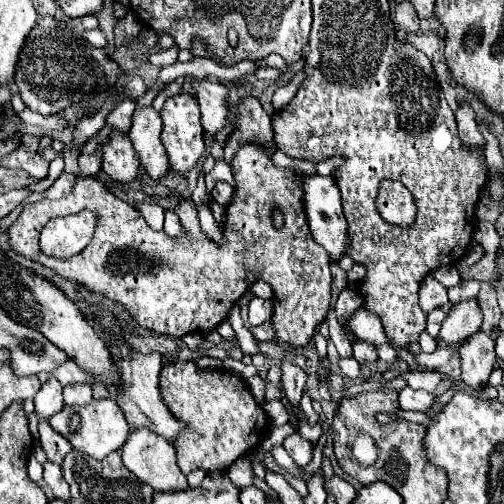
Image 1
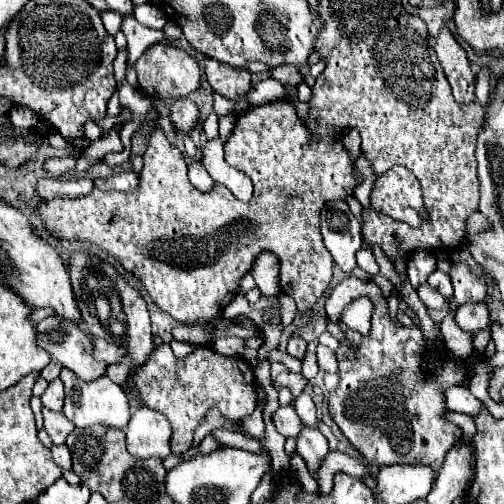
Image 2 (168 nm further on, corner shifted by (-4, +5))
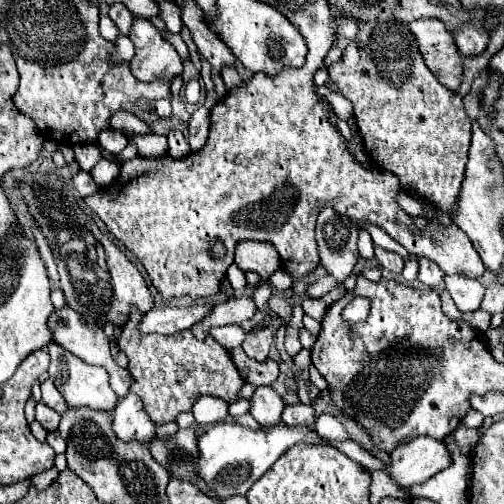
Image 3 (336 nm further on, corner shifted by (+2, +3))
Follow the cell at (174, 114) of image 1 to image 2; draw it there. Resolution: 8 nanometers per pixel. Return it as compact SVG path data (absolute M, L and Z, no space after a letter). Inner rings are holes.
M179 98L171 104L171 122L183 130L183 132L189 132L195 124L197 124L197 118L199 118L199 110L197 106L187 100L187 98Z

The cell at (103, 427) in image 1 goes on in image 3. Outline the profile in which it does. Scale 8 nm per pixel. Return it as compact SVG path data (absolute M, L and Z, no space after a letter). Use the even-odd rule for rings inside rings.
M57 344L47 346L51 354L51 364L49 364L49 378L53 380L55 388L63 394L65 402L69 408L91 408L91 410L103 410L103 412L113 412L117 406L117 394L109 386L109 374L105 368L89 366L81 360L77 360L73 354L57 348Z

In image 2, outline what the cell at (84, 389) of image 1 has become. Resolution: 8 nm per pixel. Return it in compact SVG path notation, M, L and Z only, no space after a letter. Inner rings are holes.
M49 316L37 324L37 344L51 354L51 360L73 370L83 380L95 380L105 374L107 364L93 358L93 342L75 322L63 322Z

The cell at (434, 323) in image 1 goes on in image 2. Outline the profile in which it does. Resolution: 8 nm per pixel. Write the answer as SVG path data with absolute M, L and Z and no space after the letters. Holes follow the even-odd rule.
M425 282L425 284L421 284L419 288L417 288L417 294L419 294L419 298L421 298L421 302L427 306L427 308L433 308L433 310L439 310L439 308L443 308L445 306L445 298L437 292L437 290L431 290L431 286Z

